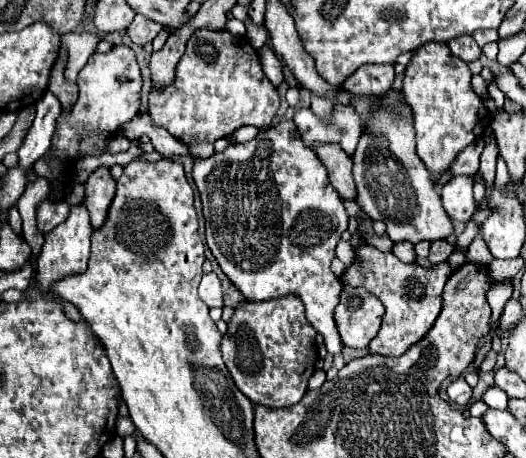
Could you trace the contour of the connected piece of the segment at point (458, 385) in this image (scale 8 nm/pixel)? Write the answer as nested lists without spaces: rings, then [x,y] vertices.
[[[463,377],[455,379],[455,381],[447,387],[447,395],[449,395],[449,399],[455,401],[457,405],[461,405],[461,407],[469,405],[469,401],[471,401],[471,391],[473,391],[473,389],[465,383]]]

